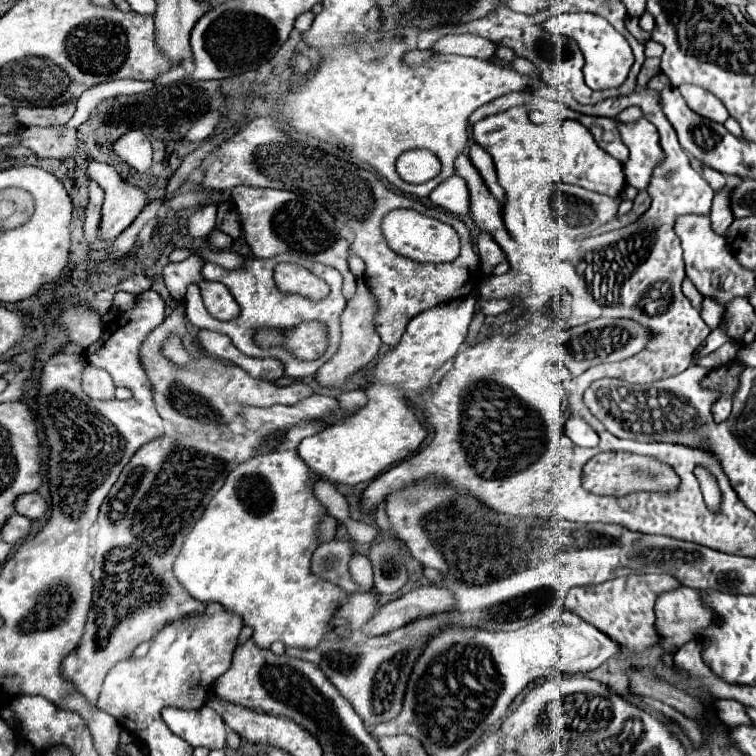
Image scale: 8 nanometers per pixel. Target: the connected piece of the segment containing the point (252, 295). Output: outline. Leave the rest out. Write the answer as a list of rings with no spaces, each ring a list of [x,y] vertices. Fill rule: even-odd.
[[[279,255],[279,257],[273,257],[273,259],[253,259],[253,257],[247,257],[243,261],[243,267],[239,269],[223,269],[215,263],[205,263],[203,269],[201,269],[201,275],[203,279],[213,279],[213,281],[219,281],[223,285],[229,287],[231,295],[235,297],[235,301],[239,303],[241,307],[241,313],[239,317],[235,317],[233,321],[217,321],[215,317],[211,317],[203,305],[203,299],[201,299],[201,293],[199,293],[199,287],[197,285],[189,285],[187,289],[187,295],[185,295],[185,313],[187,313],[187,319],[199,327],[199,329],[211,329],[211,331],[219,331],[219,333],[225,333],[231,337],[231,341],[235,343],[235,347],[251,357],[277,357],[283,361],[285,365],[285,375],[287,377],[293,377],[293,379],[303,379],[307,375],[313,375],[317,373],[317,369],[327,363],[333,353],[337,351],[339,347],[339,337],[341,337],[341,331],[339,331],[339,315],[341,311],[345,309],[345,299],[341,295],[341,275],[333,269],[333,267],[325,267],[321,263],[313,263],[313,261],[307,261],[307,259],[301,259],[301,257],[293,257],[293,255]],[[277,263],[297,263],[301,267],[307,267],[313,275],[321,277],[329,287],[331,287],[331,293],[323,299],[323,301],[317,301],[317,303],[311,303],[309,299],[305,297],[299,297],[299,295],[283,295],[277,287],[275,287],[275,281],[273,281],[273,269]],[[305,321],[321,321],[325,327],[327,327],[327,335],[329,333],[335,333],[335,337],[329,337],[329,347],[327,351],[323,353],[323,357],[319,359],[313,359],[313,361],[301,361],[299,357],[293,357],[293,353],[289,349],[285,349],[283,345],[277,345],[277,347],[269,347],[269,349],[263,349],[255,343],[255,335],[259,329],[275,329],[275,331],[289,331]]]

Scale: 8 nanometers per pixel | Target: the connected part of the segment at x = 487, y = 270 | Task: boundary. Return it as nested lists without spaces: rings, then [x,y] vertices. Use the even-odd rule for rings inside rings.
[[[481,233],[479,235],[479,259],[481,259],[481,271],[485,275],[491,275],[495,265],[499,265],[505,259],[505,253],[501,251],[501,247],[493,241],[491,235]]]

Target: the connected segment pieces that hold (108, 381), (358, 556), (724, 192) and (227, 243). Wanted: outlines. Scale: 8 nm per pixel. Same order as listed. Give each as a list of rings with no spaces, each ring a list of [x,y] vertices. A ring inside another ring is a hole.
[[[85,363],[83,391],[91,399],[113,399],[115,385],[113,385],[113,379],[109,377],[109,373],[105,373],[105,369],[97,369],[95,365]]]
[[[355,551],[351,555],[349,573],[351,573],[353,581],[359,585],[361,593],[365,593],[365,591],[369,593],[371,591],[371,587],[373,587],[373,569],[371,569],[371,561],[363,553]]]
[[[729,187],[721,189],[715,199],[713,199],[713,207],[711,207],[711,213],[709,213],[709,219],[711,219],[711,229],[717,233],[717,235],[725,235],[725,231],[729,229],[729,225],[733,223],[733,215],[729,211]]]
[[[213,231],[211,235],[209,235],[209,245],[211,247],[215,247],[215,249],[229,249],[231,247],[231,237],[227,235],[227,233],[223,233],[223,231]]]

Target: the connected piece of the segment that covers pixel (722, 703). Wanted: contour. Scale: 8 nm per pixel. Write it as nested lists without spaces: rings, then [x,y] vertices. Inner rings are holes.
[[[719,699],[715,701],[715,709],[717,709],[717,717],[721,721],[725,721],[729,727],[733,725],[753,725],[753,721],[745,715],[745,709],[741,703],[731,701],[731,699]]]

